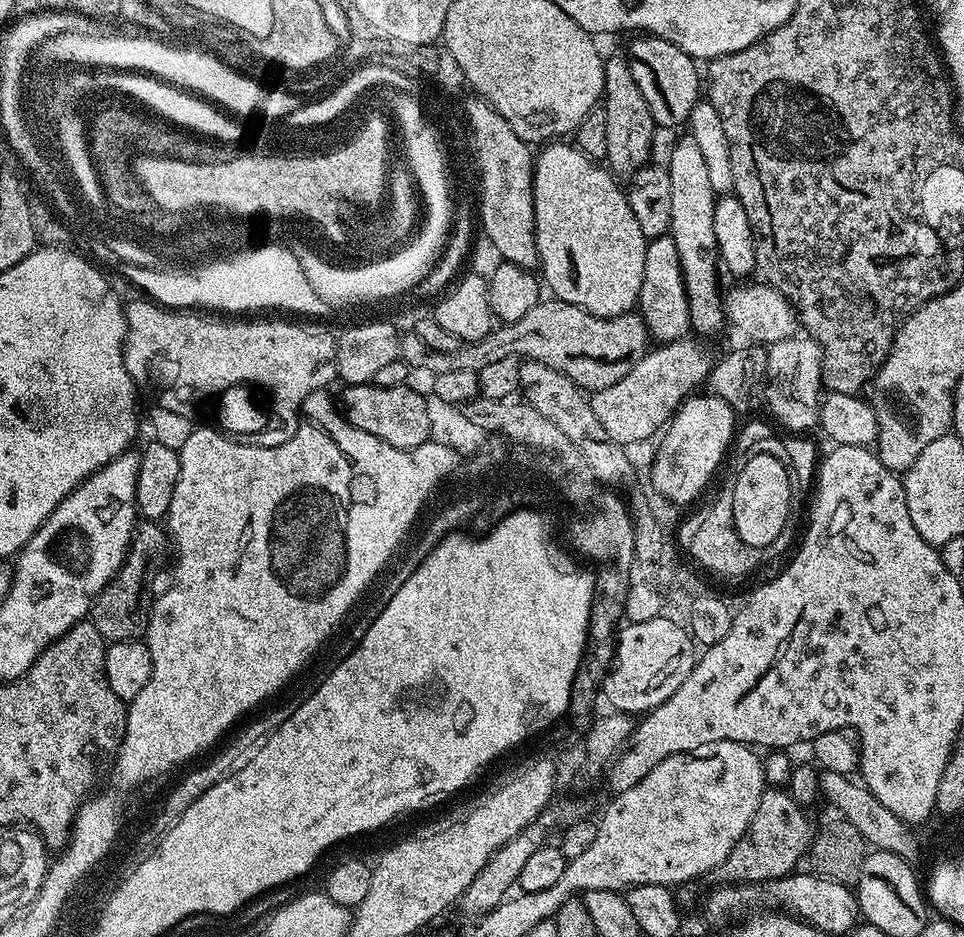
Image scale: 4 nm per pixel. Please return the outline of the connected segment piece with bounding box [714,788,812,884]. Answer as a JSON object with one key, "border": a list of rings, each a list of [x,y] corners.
{"border":[[[780,788],[765,789],[760,799],[759,810],[751,820],[739,844],[728,855],[727,861],[716,868],[715,879],[718,878],[717,881],[722,884],[762,884],[787,877],[786,874],[795,866],[800,856],[805,855],[811,844],[812,829],[810,830],[810,822],[805,814],[807,813],[803,807],[799,806],[787,791]]]}

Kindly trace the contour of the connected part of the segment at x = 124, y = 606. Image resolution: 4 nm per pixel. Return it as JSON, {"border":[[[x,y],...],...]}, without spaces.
{"border":[[[141,519],[132,534],[132,544],[128,548],[124,565],[93,602],[90,619],[98,634],[102,634],[102,638],[108,644],[138,640],[145,635],[148,612],[146,600],[144,604],[144,571],[148,568],[148,555],[158,551],[163,540],[165,543],[166,532],[157,521]]]}

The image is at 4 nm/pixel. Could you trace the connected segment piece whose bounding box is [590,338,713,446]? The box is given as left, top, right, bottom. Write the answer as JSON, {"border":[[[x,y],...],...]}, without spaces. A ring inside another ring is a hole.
{"border":[[[692,338],[660,344],[645,352],[626,378],[591,397],[593,412],[601,420],[609,439],[623,446],[648,440],[652,435],[655,437],[675,416],[676,409],[697,391],[696,384],[703,385],[707,381],[712,366],[713,361],[708,360]]]}

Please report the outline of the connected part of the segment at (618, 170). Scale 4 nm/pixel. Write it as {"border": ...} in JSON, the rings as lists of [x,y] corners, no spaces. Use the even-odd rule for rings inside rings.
{"border":[[[609,55],[605,59],[602,113],[606,128],[606,152],[603,159],[617,177],[631,178],[639,168],[649,163],[652,135],[658,132],[658,126],[652,120],[650,106],[646,106],[646,98],[642,98],[642,90],[638,90],[638,82],[634,82],[634,74],[623,55]]]}

